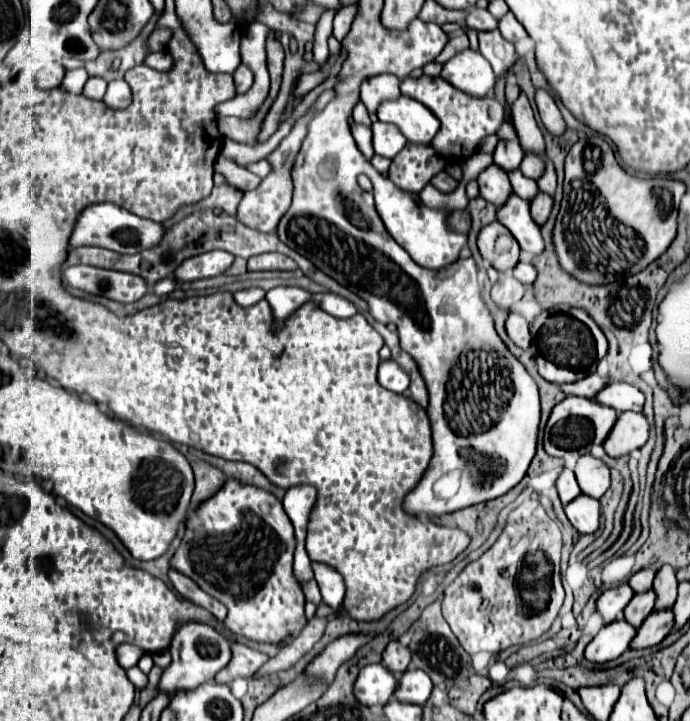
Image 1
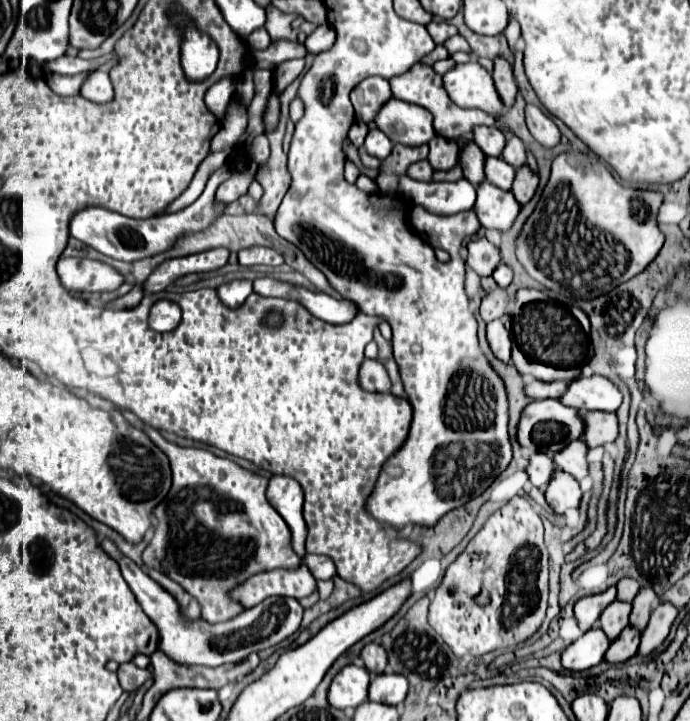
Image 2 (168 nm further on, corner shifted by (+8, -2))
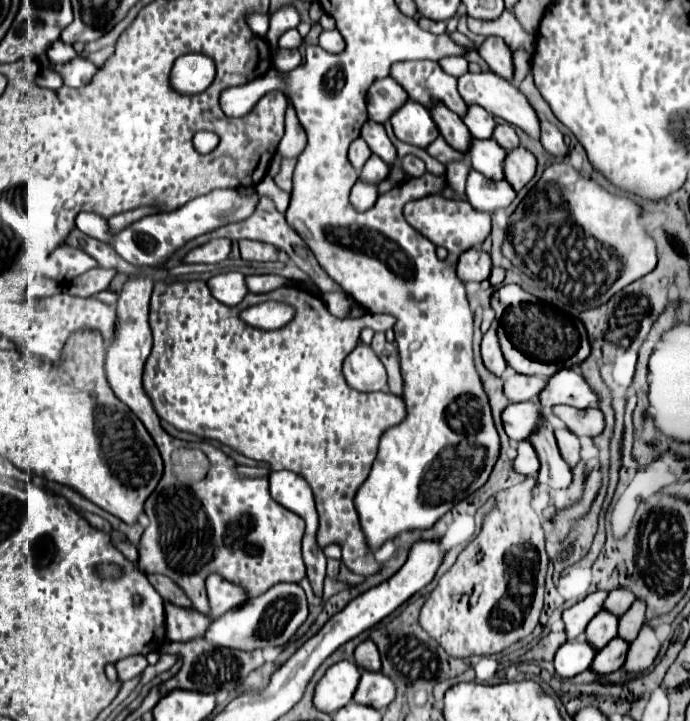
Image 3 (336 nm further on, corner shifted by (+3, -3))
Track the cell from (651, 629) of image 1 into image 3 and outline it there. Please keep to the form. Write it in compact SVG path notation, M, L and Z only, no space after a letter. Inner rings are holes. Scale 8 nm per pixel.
M613 638L605 648L601 648L595 654L595 660L591 664L591 672L603 676L603 674L611 674L615 670L619 670L625 662L625 652L627 652L629 644L625 644L625 640L621 638Z

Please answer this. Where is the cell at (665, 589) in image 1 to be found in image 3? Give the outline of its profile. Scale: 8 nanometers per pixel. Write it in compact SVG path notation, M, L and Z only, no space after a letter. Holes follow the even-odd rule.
M635 600L633 606L619 618L617 636L623 638L625 642L633 642L643 626L643 622L645 622L645 604Z

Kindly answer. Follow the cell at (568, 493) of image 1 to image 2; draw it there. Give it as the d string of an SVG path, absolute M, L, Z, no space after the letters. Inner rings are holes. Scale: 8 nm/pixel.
M536 453L530 457L530 465L528 465L528 477L532 481L532 485L536 485L538 489L546 489L548 483L552 481L554 477L554 471L556 471L556 465L554 461L544 455L544 453Z

